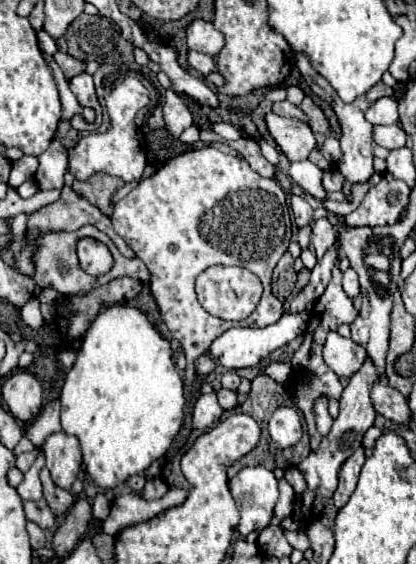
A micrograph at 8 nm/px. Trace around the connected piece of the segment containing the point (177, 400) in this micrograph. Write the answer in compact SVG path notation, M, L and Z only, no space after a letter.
M105 302L99 306L95 320L83 334L77 360L65 376L59 400L63 430L79 438L87 474L97 486L115 488L125 482L127 476L143 472L153 460L161 458L183 424L185 396L183 380L175 370L173 344L159 334L147 314L139 308L119 302Z

